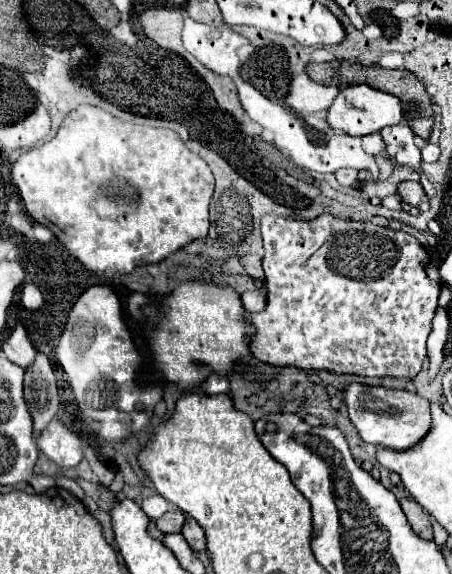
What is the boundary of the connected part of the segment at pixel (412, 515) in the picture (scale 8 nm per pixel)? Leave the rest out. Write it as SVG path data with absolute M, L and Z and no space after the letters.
M403 498L401 508L403 508L413 532L417 536L421 536L423 540L433 540L433 528L429 522L429 514L423 512L423 508L419 508L411 498Z

